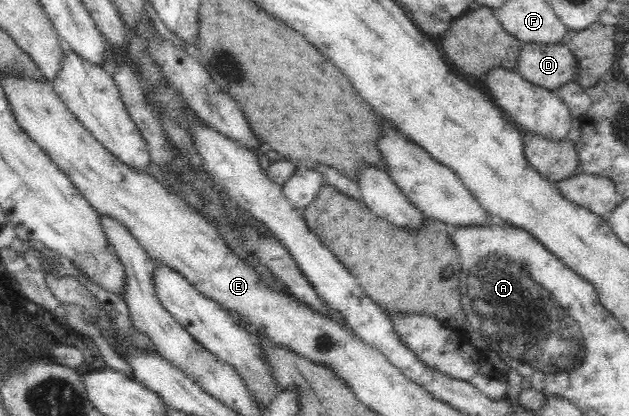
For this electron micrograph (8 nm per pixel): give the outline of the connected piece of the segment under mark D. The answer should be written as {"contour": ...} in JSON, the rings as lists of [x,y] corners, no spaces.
{"contour":[[[527,42],[521,47],[515,70],[531,84],[555,91],[575,80],[578,64],[567,46]]]}

